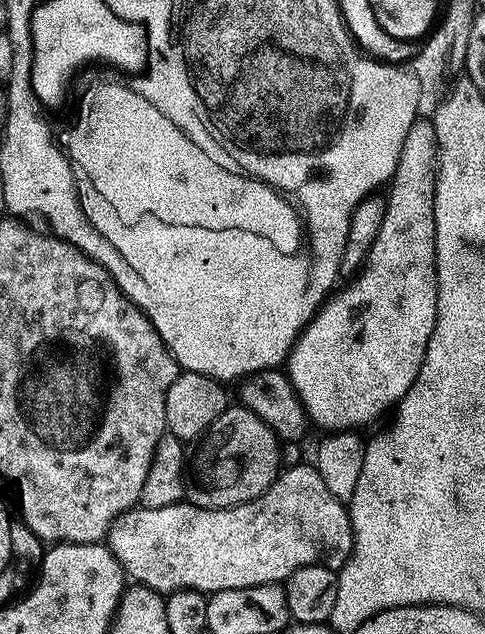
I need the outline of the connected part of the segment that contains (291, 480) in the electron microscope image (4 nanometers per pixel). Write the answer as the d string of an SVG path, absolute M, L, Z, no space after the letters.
M308 462L293 468L285 467L258 499L235 504L233 508L196 508L187 502L161 508L134 507L122 513L112 524L106 543L125 573L136 579L133 581L137 585L152 588L161 594L181 592L186 588L211 594L235 588L280 584L294 570L321 563L323 552L328 552L326 563L333 570L339 569L354 552L352 520L345 501L330 492L319 470Z

